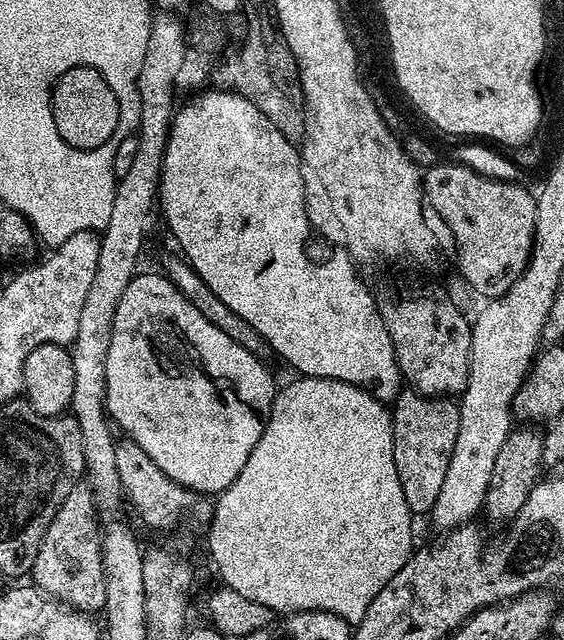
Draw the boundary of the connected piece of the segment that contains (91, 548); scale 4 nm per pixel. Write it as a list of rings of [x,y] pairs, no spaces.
[[[78,483],[63,499],[33,564],[31,581],[41,592],[90,615],[105,607],[105,564],[101,561],[101,535],[97,504],[88,484]]]

